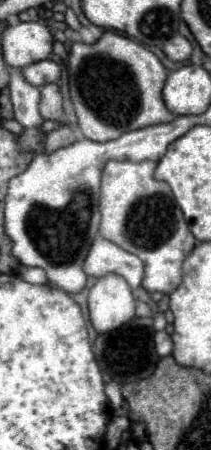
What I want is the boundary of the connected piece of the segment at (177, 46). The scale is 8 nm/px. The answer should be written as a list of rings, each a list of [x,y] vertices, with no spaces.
[[[180,34],[172,36],[170,40],[166,40],[166,44],[162,46],[162,50],[164,50],[164,54],[166,54],[170,60],[174,60],[174,62],[188,60],[190,54],[192,54],[190,42],[188,42],[184,36],[180,36]]]

